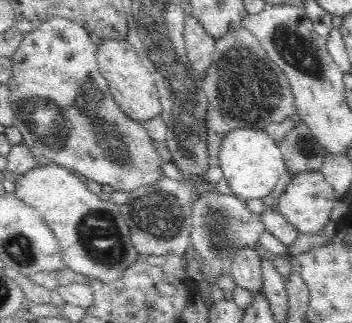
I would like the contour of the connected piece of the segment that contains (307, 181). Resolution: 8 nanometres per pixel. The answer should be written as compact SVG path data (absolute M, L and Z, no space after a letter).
M320 171L296 173L278 198L277 211L293 225L299 233L319 233L329 221L335 207L336 195L327 176Z

